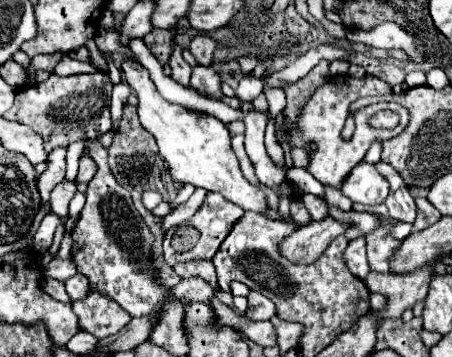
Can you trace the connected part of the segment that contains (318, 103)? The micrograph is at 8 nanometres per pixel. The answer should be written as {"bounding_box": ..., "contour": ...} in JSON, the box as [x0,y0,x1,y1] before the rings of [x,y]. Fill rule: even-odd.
{"bounding_box":[291,75,393,187],"contour":[[[337,75],[337,77],[331,77],[325,85],[317,87],[317,91],[299,109],[297,123],[291,129],[293,145],[307,151],[307,155],[309,155],[307,171],[315,179],[319,179],[321,183],[337,187],[337,181],[341,181],[341,177],[345,177],[345,173],[349,173],[349,169],[353,169],[353,165],[357,165],[365,157],[365,153],[367,153],[373,139],[389,137],[389,135],[371,135],[371,133],[365,133],[365,131],[359,133],[359,123],[357,123],[357,129],[355,129],[351,139],[341,137],[343,123],[345,123],[345,117],[349,113],[349,105],[355,99],[367,97],[367,95],[389,95],[389,93],[393,93],[391,87],[379,75],[367,75],[363,79],[353,79],[349,75]],[[311,143],[317,145],[317,147],[309,149]]]}

